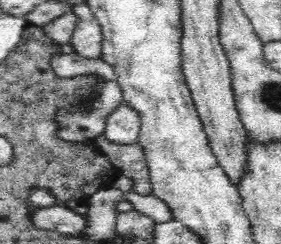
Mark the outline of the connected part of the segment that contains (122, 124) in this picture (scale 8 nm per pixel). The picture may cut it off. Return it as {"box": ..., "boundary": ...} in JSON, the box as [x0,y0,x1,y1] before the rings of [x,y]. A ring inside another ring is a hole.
{"box":[103,102,140,146],"boundary":[[[123,102],[108,118],[103,135],[115,145],[133,146],[138,144],[140,122],[135,110],[131,110]]]}

